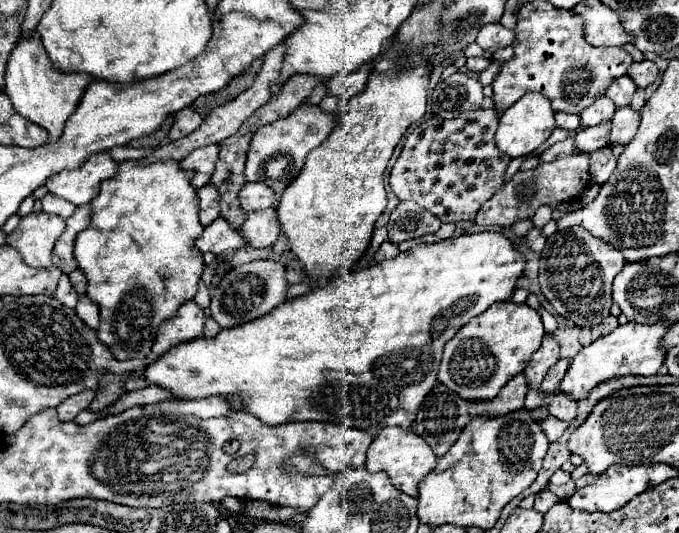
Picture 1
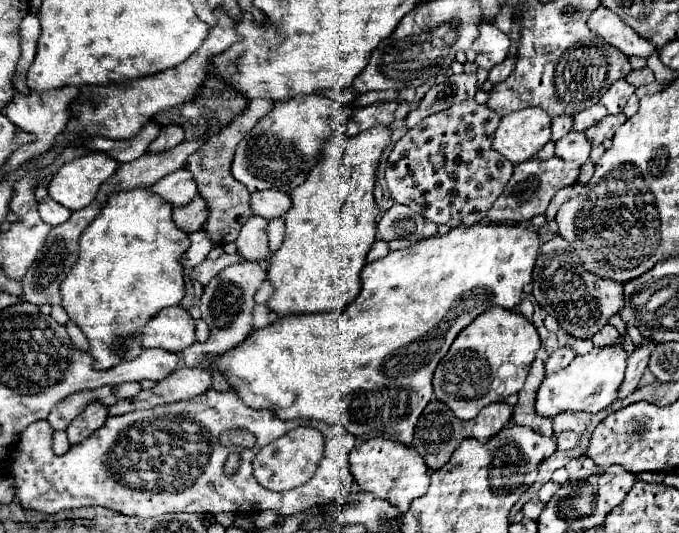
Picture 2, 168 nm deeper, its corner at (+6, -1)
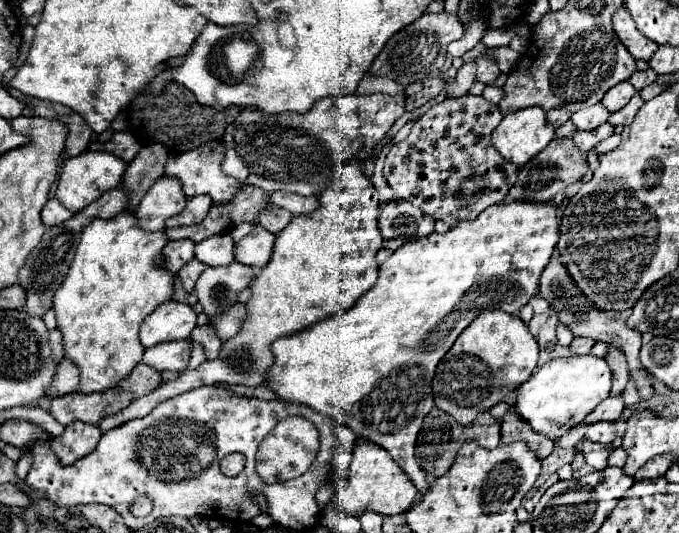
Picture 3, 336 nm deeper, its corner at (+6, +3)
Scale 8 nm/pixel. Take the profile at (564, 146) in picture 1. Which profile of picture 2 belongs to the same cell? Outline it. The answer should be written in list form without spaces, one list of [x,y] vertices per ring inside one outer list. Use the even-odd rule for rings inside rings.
[[[570,132],[556,142],[556,156],[562,160],[584,164],[590,156],[590,148],[592,148],[592,144],[586,138],[586,134]]]

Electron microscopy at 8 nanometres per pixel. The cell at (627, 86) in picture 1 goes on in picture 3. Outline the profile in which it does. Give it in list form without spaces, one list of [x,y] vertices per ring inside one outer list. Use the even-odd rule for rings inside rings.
[[[626,80],[626,82],[618,84],[618,86],[612,86],[612,88],[604,94],[602,104],[604,104],[610,112],[616,112],[616,110],[624,108],[634,94],[636,94],[636,88]]]

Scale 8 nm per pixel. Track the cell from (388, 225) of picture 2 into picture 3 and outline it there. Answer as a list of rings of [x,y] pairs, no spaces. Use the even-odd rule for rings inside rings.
[[[392,200],[382,208],[378,228],[384,238],[398,238],[408,242],[432,234],[434,218],[406,200]]]

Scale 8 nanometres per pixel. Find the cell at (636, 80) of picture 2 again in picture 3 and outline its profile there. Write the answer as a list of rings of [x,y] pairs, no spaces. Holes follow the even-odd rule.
[[[648,68],[648,70],[644,70],[644,72],[638,70],[638,72],[634,72],[634,76],[630,76],[628,80],[630,80],[630,84],[632,84],[636,90],[640,90],[640,88],[656,82],[656,72],[654,72],[652,68]]]

